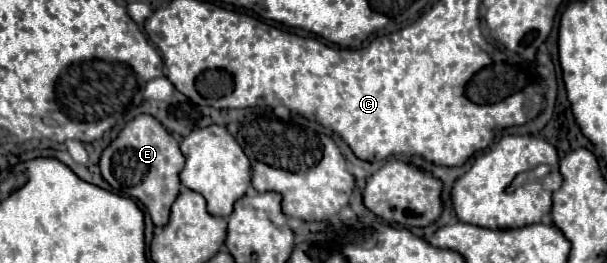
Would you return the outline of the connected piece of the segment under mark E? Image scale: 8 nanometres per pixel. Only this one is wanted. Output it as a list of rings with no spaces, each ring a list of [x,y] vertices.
[[[137,115],[127,121],[119,135],[105,147],[99,159],[99,169],[101,177],[115,193],[139,199],[147,207],[153,225],[163,227],[169,221],[171,203],[181,189],[179,171],[183,163],[185,159],[179,151],[179,143],[165,131],[165,127],[151,115]]]

